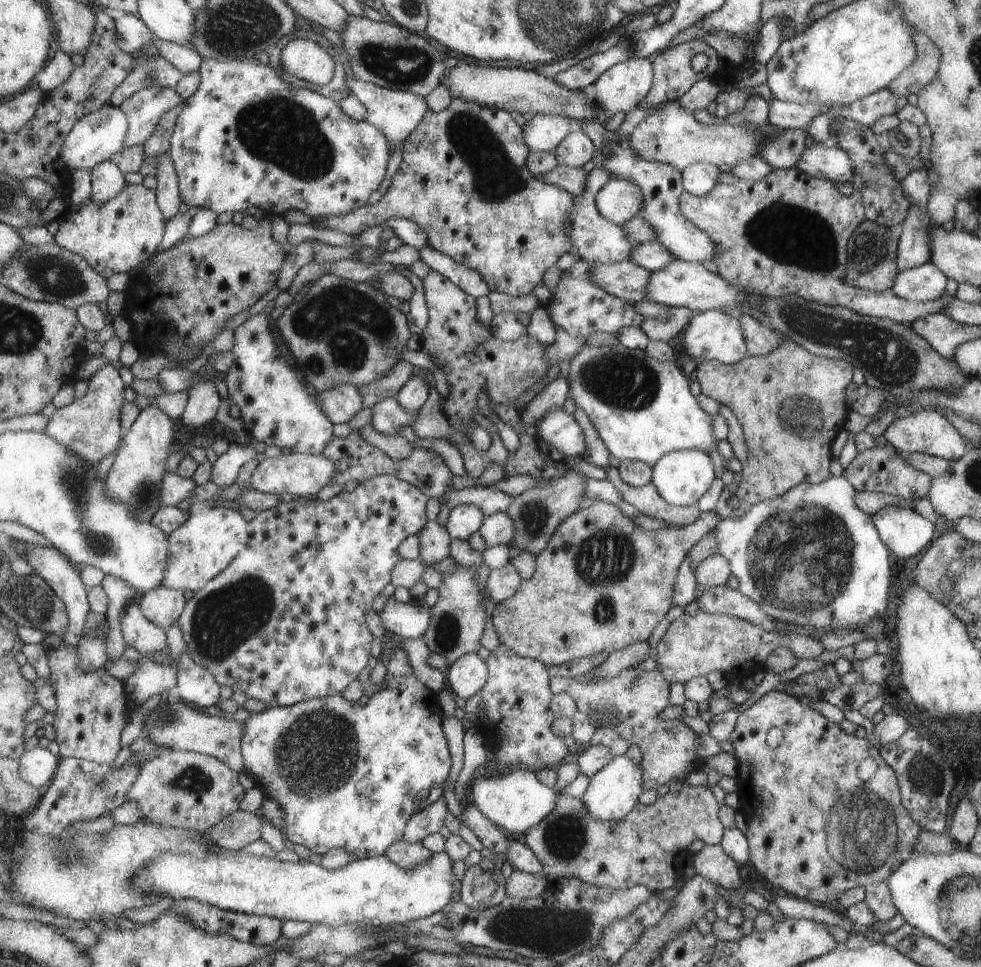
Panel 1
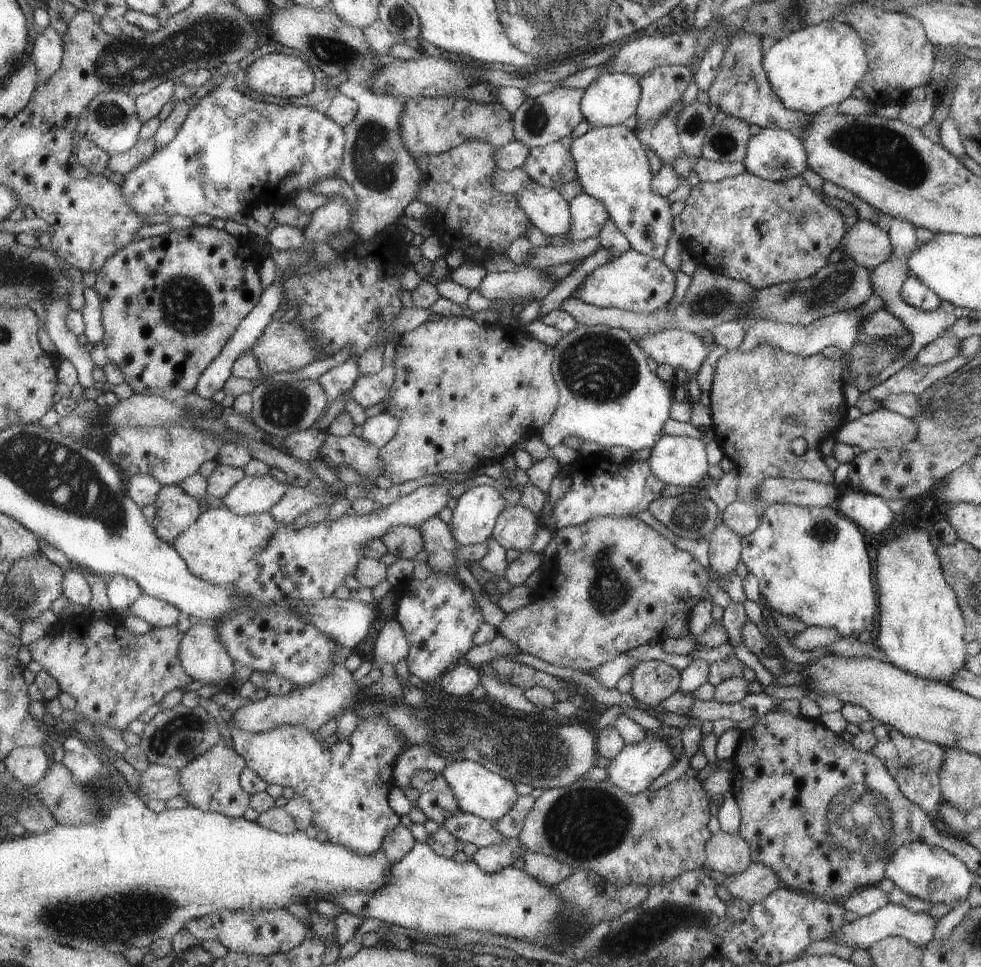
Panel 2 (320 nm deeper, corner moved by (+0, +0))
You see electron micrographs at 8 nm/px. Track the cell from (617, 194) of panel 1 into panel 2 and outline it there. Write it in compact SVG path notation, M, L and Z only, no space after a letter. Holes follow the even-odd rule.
M583 192L570 200L569 211L572 223L566 240L571 241L582 241L595 236L608 218L603 203Z

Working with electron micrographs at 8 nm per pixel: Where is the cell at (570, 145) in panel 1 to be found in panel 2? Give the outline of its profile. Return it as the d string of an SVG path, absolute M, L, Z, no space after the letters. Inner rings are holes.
M559 141L529 149L521 168L541 186L557 189L576 178L574 160Z

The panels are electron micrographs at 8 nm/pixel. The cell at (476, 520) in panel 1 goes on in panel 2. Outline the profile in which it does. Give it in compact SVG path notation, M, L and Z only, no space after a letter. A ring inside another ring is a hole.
M478 485L465 491L457 500L450 522L454 537L458 544L485 543L492 534L492 528L499 513L507 506L503 496L492 486Z

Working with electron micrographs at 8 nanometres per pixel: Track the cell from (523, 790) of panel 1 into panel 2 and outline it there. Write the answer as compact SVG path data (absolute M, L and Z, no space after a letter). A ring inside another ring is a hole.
M471 759L449 763L442 773L454 790L460 810L480 816L489 822L501 818L518 797L514 789L515 783L488 771L486 766Z

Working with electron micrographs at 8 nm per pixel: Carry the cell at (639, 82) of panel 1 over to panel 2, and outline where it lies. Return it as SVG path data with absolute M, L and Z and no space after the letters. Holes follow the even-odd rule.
M603 70L584 88L580 98L580 111L583 118L595 127L615 126L629 123L637 112L641 87L634 75L609 73Z

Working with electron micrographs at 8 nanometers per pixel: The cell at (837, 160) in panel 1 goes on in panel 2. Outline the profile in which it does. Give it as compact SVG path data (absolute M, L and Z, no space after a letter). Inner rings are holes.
M760 128L759 133L751 135L746 142L746 153L742 163L744 170L763 180L784 181L801 174L807 168L807 153L801 139L779 128Z

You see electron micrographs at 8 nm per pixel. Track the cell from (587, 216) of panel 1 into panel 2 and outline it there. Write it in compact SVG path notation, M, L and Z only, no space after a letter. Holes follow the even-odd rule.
M531 181L514 195L518 207L526 214L531 225L546 237L563 236L566 239L572 223L569 203L563 200L557 189Z

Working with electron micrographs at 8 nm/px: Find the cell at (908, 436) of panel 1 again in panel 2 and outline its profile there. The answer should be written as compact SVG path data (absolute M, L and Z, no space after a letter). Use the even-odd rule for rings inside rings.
M879 407L868 414L860 414L852 421L845 421L834 439L866 451L901 447L915 440L915 435L916 426L910 418Z

